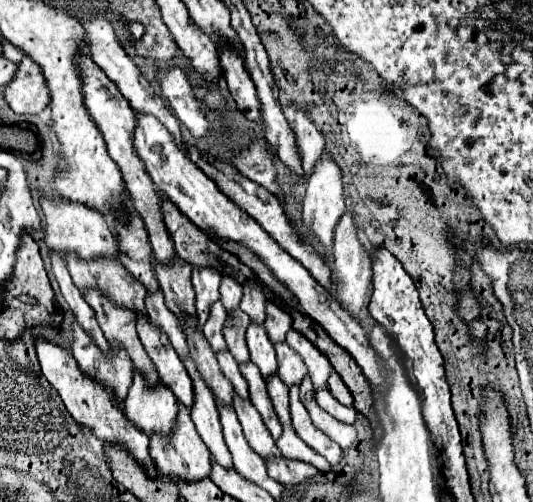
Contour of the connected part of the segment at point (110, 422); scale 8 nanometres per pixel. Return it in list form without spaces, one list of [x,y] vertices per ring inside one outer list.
[[[42,339],[36,341],[36,353],[38,353],[38,361],[42,367],[44,377],[50,381],[50,385],[58,391],[58,395],[62,397],[68,413],[72,415],[72,419],[82,425],[88,427],[102,443],[114,443],[114,445],[122,445],[140,465],[142,469],[146,469],[146,475],[150,479],[158,477],[158,469],[154,467],[154,461],[150,461],[150,449],[148,449],[148,435],[142,433],[140,429],[136,429],[126,417],[124,413],[116,407],[114,397],[96,381],[88,379],[86,375],[82,375],[82,371],[78,369],[78,363],[74,361],[74,357],[64,351],[62,347],[56,347],[54,343],[46,343]]]

